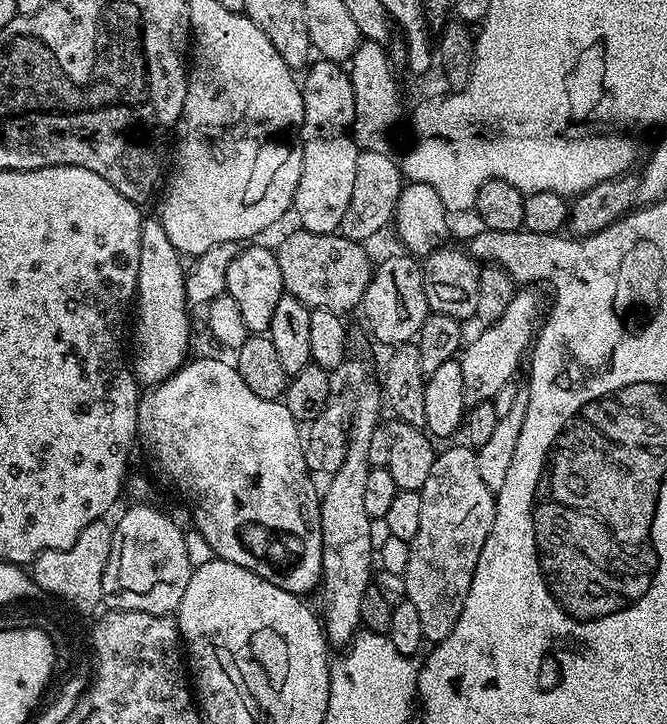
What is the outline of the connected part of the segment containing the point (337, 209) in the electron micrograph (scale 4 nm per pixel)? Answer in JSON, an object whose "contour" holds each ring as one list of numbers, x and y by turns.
{"contour":[[312,138,303,145,302,178,292,199,291,211,300,219,299,227,314,234,333,234,339,229,354,191,354,169,362,151,348,138]]}

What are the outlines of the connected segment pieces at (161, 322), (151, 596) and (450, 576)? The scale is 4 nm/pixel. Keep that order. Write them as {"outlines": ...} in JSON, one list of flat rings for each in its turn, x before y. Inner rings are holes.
{"outlines":[[[145,219,140,226,138,282,134,301,136,345,130,348,130,367,137,385,160,384,189,359,188,339,192,336,194,325,188,310,184,285,186,264,183,262,182,253,166,236,166,226,162,226,160,219]],[[148,502,133,503,133,508,126,509,120,521,115,521,110,562,106,562,102,574,103,603,118,612,134,610,167,616,180,607,193,567,183,530,166,513,150,505]],[[467,446,448,448,439,453,430,466,426,486,419,490,422,510,418,521,418,534,410,541,410,562,406,562,403,578,406,599,414,602,422,621,425,641,439,642,454,630,458,614,466,602,478,554,486,546,486,538,494,526,496,498,482,482,475,451]]]}

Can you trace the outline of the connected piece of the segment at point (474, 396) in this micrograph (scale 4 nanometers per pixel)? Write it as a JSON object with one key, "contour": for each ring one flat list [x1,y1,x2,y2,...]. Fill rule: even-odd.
{"contour":[[517,291,516,297,506,306,502,318,481,327,480,333,463,345,458,359,462,366,462,390,465,405,481,404,492,401,502,390,502,386,513,383,516,371,520,368,520,359,525,359,530,343,534,338,536,315,540,312,540,300,532,292],[532,323,533,328,532,328]]}

